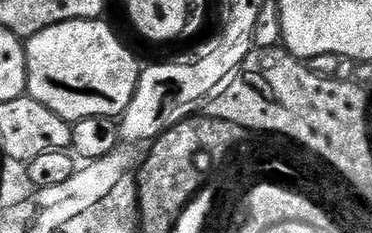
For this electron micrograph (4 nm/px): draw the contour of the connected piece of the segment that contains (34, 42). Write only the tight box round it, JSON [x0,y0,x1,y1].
[24,18,142,123]

